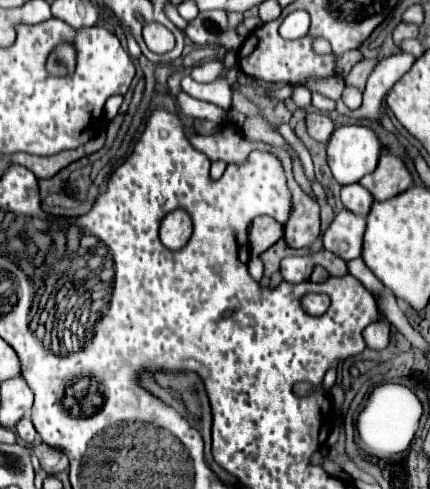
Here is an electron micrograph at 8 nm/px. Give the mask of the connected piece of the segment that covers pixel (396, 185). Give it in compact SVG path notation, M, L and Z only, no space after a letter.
M385 154L385 156L381 156L377 170L367 174L359 184L365 186L373 194L375 200L387 200L387 198L393 198L395 194L401 194L407 188L411 188L413 176L407 170L403 158Z

